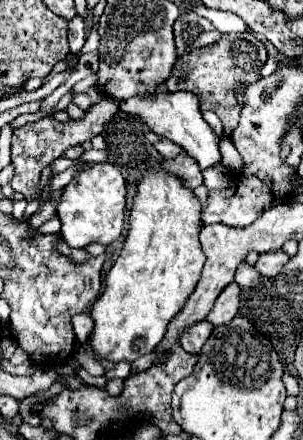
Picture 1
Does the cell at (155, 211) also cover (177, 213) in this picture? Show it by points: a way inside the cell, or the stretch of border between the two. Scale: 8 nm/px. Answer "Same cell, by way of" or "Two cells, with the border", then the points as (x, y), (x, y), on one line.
Same cell, by way of (163, 224)

